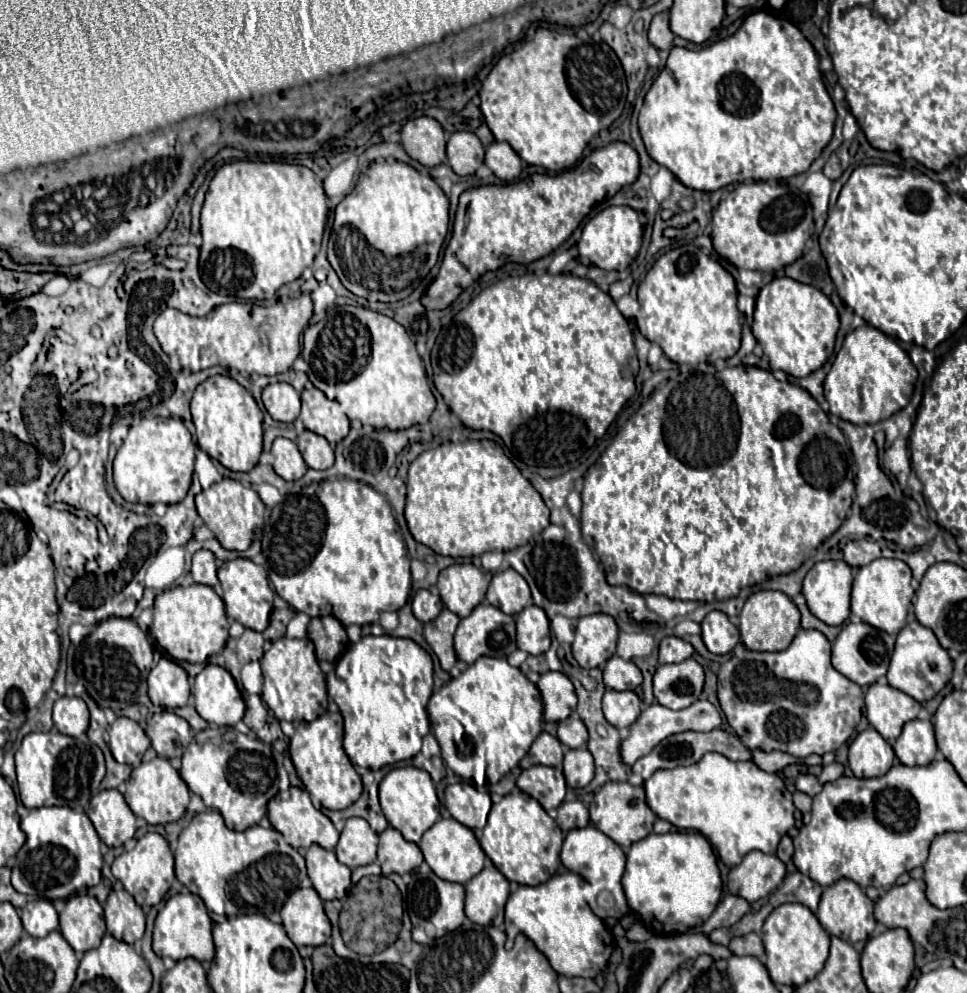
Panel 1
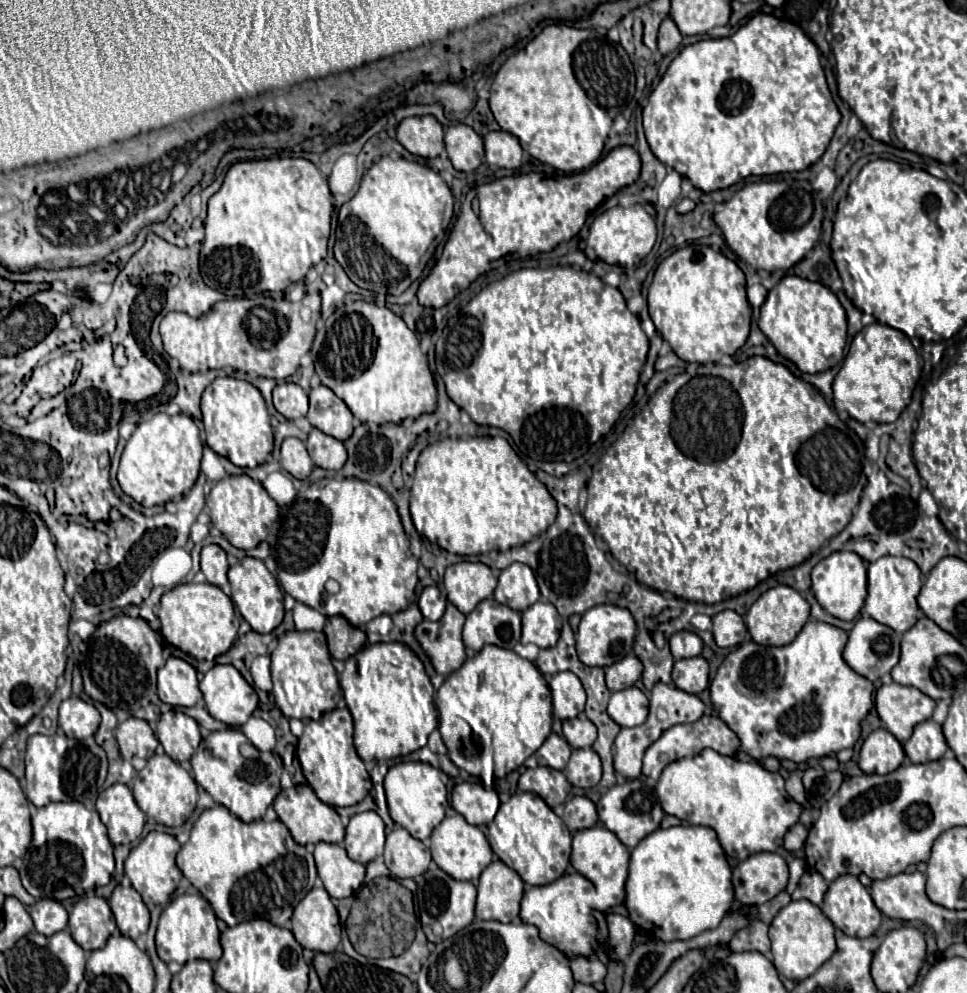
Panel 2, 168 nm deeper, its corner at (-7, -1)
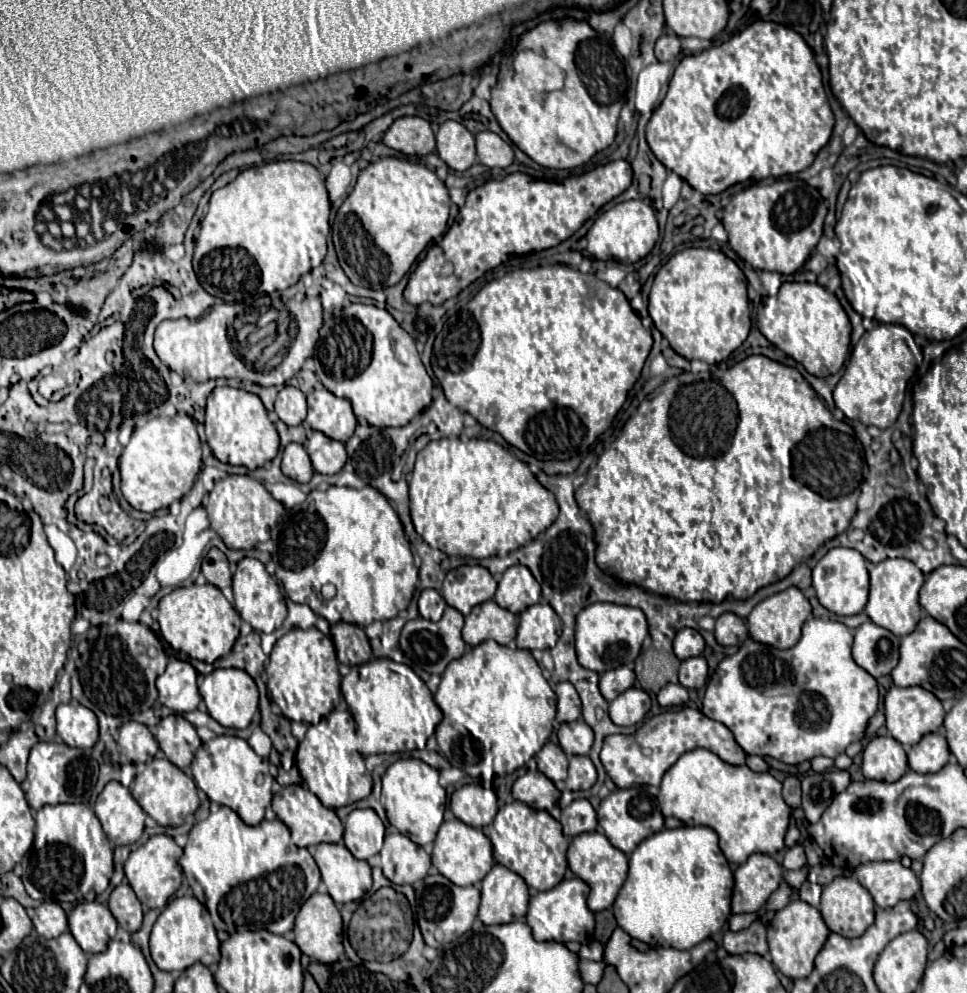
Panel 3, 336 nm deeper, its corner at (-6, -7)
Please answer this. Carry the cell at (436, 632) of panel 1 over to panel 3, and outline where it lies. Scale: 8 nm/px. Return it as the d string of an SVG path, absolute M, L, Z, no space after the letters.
M448 606L444 610L444 616L440 618L440 622L430 622L430 620L424 620L422 616L414 618L414 620L408 620L402 628L402 634L400 634L400 648L402 652L422 670L430 672L430 674L442 674L444 668L460 658L466 650L466 642L462 640L462 626L464 626L464 616L454 610L452 606Z

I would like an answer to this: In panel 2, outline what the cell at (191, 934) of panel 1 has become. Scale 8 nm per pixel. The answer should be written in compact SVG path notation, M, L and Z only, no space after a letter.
M201 894L175 896L159 918L155 944L157 944L157 954L163 962L185 964L197 958L217 962L221 958L221 944L219 944L217 916L211 904L207 904L207 900L203 900Z

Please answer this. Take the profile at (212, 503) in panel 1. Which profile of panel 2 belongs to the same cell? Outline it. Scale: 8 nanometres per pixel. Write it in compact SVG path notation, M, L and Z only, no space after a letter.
M227 476L225 480L217 482L205 498L211 522L223 532L223 536L241 550L253 550L259 542L267 538L271 524L275 522L279 508L275 500L265 492L261 482L251 480L249 476Z

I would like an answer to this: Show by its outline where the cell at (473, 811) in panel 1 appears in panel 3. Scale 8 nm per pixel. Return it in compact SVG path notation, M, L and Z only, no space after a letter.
M482 781L458 788L450 798L450 810L456 818L474 828L492 824L498 812L497 795L492 782Z

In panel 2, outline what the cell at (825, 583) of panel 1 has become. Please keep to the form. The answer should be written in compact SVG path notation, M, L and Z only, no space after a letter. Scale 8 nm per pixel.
M835 552L823 558L811 572L813 594L821 608L839 620L855 620L867 594L867 570L865 562L853 552Z

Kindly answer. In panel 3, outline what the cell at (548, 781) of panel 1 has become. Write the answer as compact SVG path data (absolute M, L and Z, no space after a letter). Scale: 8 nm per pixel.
M526 772L520 776L512 786L512 796L536 810L552 810L560 800L560 792L542 772Z

